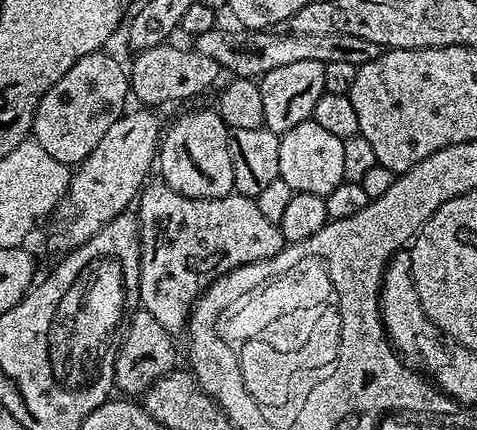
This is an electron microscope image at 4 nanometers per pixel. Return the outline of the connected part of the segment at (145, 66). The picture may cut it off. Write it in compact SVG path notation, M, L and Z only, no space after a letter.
M165 43L158 47L139 50L130 65L130 93L136 97L141 106L160 107L168 105L171 101L188 101L199 93L204 93L219 77L222 70L210 55L202 55L195 47L179 49L173 43Z

